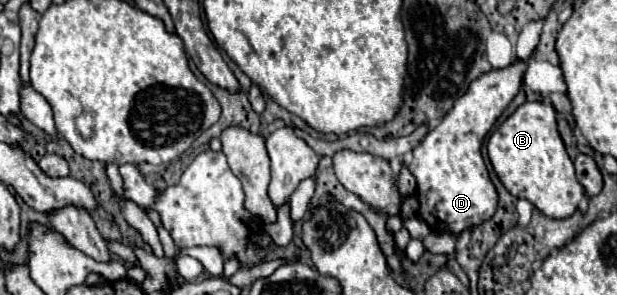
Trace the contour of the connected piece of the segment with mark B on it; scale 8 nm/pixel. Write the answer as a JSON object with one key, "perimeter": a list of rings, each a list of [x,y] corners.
{"perimeter":[[[527,101],[515,109],[489,137],[487,153],[491,165],[505,185],[505,189],[531,201],[541,213],[553,219],[565,219],[575,213],[585,197],[581,183],[575,177],[573,161],[569,159],[565,145],[557,131],[555,107],[541,101]]]}

